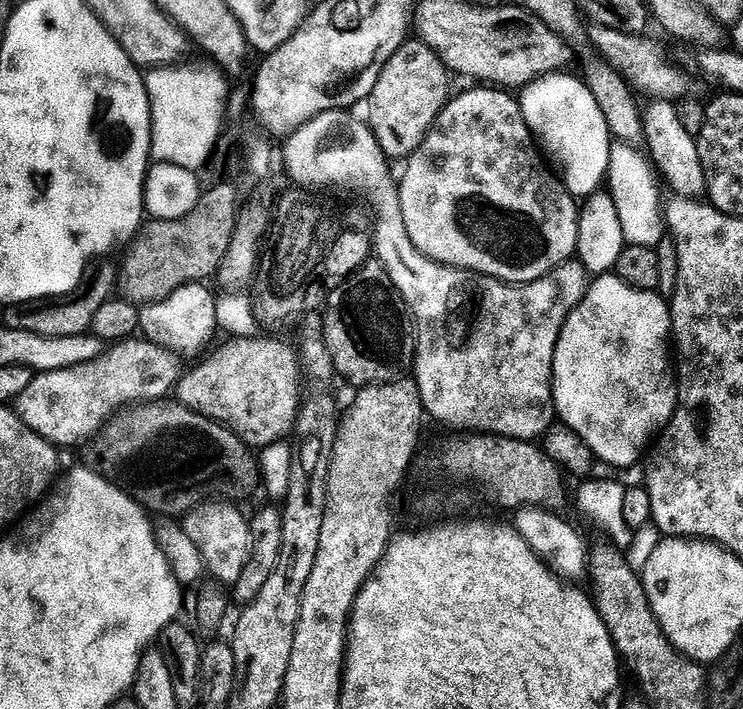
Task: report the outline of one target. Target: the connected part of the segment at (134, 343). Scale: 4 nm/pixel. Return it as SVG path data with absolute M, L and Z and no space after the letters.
M129 338L115 343L94 362L84 362L82 366L70 366L66 370L38 372L33 375L30 386L22 390L14 402L15 411L20 413L26 426L34 430L46 442L58 450L76 448L79 444L91 445L96 437L112 423L113 419L133 406L160 402L173 391L182 375L180 360L171 347L155 344L145 338Z

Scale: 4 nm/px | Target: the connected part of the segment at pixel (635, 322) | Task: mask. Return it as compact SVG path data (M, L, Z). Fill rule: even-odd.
M614 274L597 275L589 283L582 302L566 318L554 354L552 403L559 423L574 433L597 461L612 468L639 465L650 445L672 421L680 389L670 363L671 334L669 301L658 291L643 292L632 288Z

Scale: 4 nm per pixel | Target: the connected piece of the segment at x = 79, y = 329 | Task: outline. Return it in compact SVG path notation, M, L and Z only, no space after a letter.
M101 258L89 264L82 274L80 284L66 296L5 307L3 327L24 330L30 334L42 334L50 338L70 338L88 332L94 322L94 314L98 314L102 302L113 299L115 292L112 291L115 290L116 284L118 288L118 268L115 268L112 262L111 259Z

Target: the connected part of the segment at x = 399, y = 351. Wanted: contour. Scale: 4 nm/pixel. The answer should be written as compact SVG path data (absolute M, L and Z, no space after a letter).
M372 258L363 268L352 273L344 283L331 289L326 296L326 307L323 309L324 340L332 351L332 361L337 373L340 372L353 384L353 389L378 388L385 384L403 381L404 376L413 371L416 363L416 326L408 303L402 294L390 282L390 274L380 265L379 260Z

